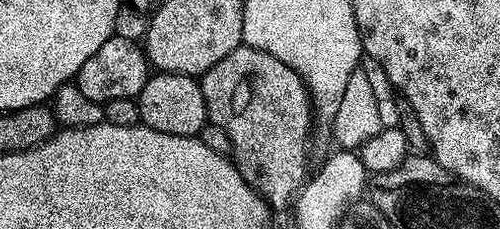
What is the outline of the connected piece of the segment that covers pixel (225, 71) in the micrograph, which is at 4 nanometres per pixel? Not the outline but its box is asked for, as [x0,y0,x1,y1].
[199,43,315,210]

